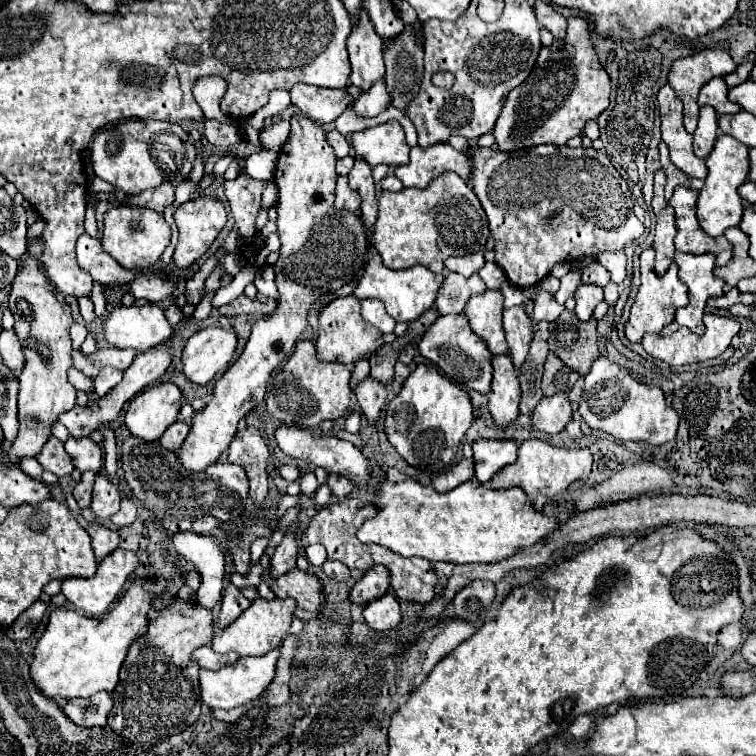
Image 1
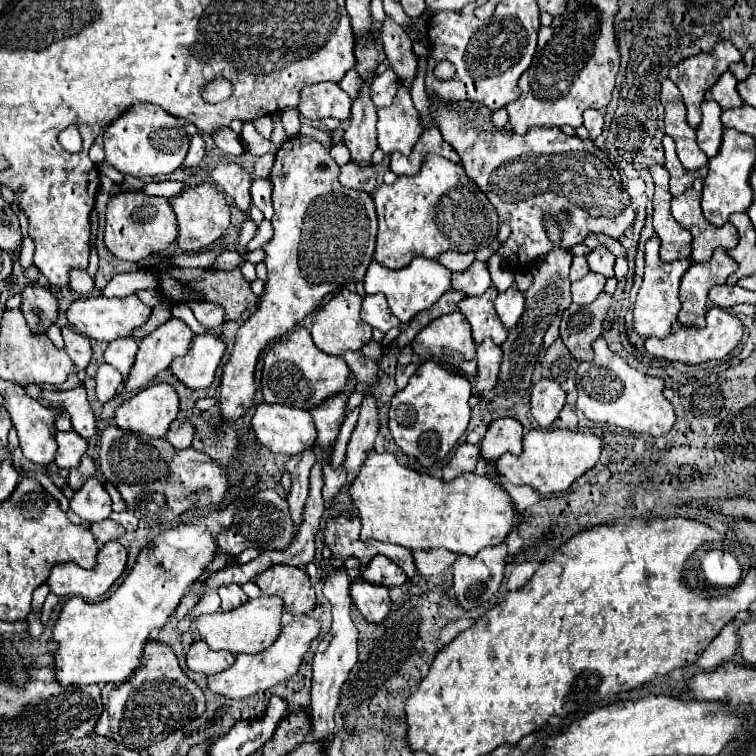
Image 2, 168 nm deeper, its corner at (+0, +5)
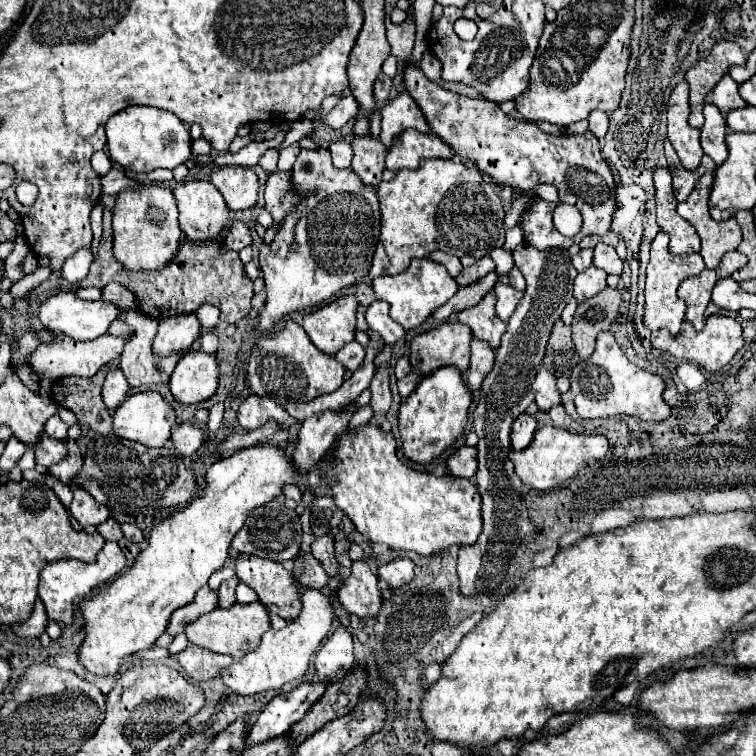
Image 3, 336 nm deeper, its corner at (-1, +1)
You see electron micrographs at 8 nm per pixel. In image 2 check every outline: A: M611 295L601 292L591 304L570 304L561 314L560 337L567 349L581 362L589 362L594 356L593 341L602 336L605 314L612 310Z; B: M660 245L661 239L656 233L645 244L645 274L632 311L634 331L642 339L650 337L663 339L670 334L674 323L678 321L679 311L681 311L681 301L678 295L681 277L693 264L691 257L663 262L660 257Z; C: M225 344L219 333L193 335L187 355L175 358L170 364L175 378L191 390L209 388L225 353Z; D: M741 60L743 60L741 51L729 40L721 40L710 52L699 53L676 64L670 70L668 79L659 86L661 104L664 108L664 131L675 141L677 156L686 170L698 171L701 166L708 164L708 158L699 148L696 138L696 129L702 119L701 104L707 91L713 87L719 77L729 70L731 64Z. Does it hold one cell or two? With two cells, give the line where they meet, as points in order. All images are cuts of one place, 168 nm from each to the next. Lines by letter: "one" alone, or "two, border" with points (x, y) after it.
A: one
B: one
C: one
D: two, border (668, 79), (678, 87), (685, 106), (686, 121), (696, 128)

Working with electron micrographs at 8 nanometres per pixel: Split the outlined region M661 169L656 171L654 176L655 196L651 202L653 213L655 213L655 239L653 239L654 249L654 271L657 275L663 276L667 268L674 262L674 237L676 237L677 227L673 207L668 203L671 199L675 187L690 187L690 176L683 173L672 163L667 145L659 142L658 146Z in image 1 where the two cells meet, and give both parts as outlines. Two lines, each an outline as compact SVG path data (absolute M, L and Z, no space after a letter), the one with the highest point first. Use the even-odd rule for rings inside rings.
M659 142L658 146L661 170L666 176L666 185L664 188L664 198L666 200L671 199L675 187L690 187L690 176L683 173L681 169L678 169L675 164L672 163L670 153L667 145L663 142Z
M663 170L656 171L654 176L655 196L651 202L653 213L655 213L655 239L653 239L654 249L654 271L657 275L663 276L667 268L674 262L674 237L676 237L677 227L673 207L664 198L664 188L666 176Z

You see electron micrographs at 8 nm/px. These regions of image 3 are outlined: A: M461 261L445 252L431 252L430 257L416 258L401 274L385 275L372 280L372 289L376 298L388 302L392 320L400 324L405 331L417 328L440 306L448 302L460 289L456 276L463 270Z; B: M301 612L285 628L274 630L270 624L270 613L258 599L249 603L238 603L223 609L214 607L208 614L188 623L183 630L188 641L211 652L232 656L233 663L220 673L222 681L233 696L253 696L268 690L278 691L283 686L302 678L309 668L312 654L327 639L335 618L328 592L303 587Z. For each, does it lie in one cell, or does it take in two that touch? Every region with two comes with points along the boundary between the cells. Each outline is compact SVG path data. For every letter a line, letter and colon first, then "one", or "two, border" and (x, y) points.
A: two, border (428, 258), (441, 263), (454, 278)
B: two, border (270, 626), (253, 649), (233, 661)

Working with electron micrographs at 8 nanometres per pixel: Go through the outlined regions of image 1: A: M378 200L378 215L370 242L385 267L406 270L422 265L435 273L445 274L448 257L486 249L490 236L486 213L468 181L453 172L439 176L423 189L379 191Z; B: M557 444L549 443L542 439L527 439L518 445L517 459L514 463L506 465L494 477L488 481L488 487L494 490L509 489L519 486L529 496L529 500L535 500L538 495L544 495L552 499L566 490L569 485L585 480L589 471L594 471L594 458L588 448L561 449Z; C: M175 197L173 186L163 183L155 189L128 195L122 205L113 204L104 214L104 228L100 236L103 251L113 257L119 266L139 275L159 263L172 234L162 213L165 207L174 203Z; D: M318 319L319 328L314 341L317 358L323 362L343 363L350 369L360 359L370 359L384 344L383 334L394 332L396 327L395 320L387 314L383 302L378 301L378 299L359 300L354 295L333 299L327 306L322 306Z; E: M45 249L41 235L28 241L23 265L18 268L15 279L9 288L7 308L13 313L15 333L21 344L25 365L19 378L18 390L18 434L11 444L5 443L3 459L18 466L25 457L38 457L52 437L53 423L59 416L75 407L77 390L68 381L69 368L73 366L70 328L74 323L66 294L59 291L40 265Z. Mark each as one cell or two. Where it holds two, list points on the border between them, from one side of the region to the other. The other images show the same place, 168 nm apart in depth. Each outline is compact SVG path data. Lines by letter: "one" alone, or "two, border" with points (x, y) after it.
A: one
B: one
C: two, border (121, 205), (146, 207), (161, 213)
D: two, border (360, 300), (360, 315), (368, 324), (375, 327), (382, 334)
E: one

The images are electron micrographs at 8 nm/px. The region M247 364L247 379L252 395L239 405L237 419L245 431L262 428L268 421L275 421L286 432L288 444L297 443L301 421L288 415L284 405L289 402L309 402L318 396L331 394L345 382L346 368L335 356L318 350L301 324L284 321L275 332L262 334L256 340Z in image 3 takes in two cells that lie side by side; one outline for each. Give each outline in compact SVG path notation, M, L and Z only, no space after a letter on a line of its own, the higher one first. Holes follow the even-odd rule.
M284 321L275 332L262 334L256 340L247 364L247 379L252 393L271 397L280 406L289 402L309 402L318 396L331 394L345 382L346 368L335 356L318 350L301 324Z
M252 394L239 405L237 419L245 431L254 431L262 428L268 421L275 421L279 429L286 432L288 444L297 443L301 421L288 415L286 409L280 406L271 397L261 397Z

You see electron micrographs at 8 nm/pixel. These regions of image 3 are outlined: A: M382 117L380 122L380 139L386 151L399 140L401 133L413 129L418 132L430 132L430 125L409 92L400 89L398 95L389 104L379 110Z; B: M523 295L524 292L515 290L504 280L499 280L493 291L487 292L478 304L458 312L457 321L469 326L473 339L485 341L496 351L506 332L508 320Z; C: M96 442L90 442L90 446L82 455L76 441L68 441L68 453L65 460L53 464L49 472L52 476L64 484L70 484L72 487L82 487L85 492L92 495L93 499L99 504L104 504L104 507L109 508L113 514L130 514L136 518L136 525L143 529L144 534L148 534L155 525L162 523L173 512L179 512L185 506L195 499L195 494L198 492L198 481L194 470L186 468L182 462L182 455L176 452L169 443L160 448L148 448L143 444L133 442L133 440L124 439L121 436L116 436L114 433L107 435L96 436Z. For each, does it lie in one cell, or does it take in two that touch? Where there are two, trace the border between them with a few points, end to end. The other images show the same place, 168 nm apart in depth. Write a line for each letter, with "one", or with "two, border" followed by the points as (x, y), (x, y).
A: one
B: two, border (493, 290), (496, 299), (494, 311), (506, 323)
C: two, border (84, 455), (83, 466), (71, 480), (71, 484)

